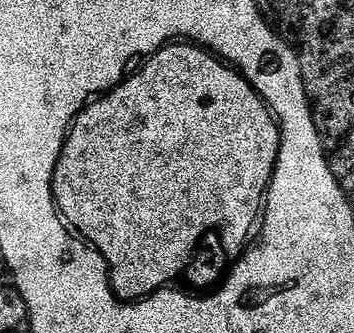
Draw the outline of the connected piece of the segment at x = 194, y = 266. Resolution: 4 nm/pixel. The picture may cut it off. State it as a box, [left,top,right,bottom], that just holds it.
[53,33,280,309]

